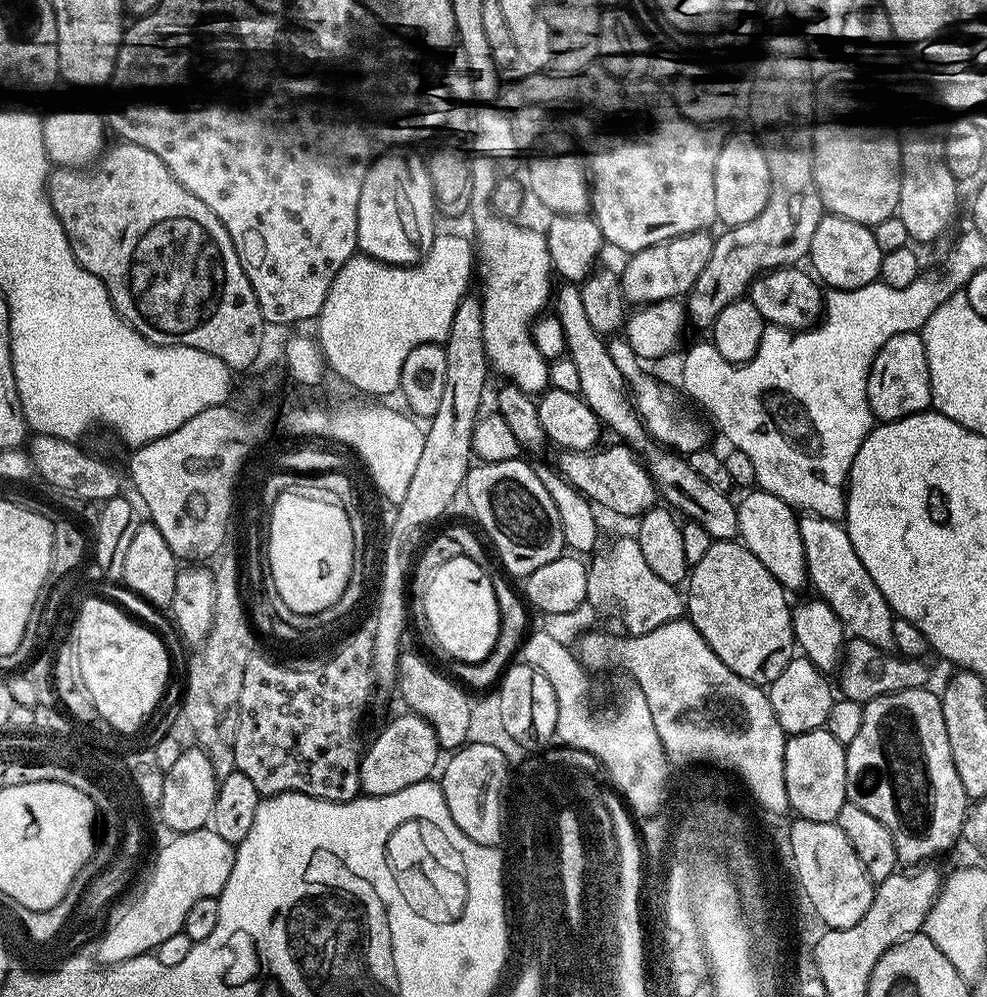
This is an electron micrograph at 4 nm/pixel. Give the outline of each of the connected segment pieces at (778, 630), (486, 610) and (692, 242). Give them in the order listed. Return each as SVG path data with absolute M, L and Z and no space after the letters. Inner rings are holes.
M718 540L713 542L710 550L706 550L706 554L702 554L697 564L691 565L686 581L686 616L698 634L702 634L710 650L722 658L731 672L752 684L767 686L778 678L778 674L782 674L782 670L786 670L797 647L796 636L792 633L792 608L788 604L788 596L774 574L770 574L770 570L766 570L766 566L762 566L762 562L758 562L758 558L754 558L743 544L736 540Z
M470 556L450 558L450 562L438 566L424 595L423 623L428 623L433 638L440 643L446 655L452 656L453 661L478 662L486 658L486 654L494 650L494 642L498 638L500 615L492 577L489 569L484 569Z
M711 231L682 234L658 246L650 246L641 252L631 253L620 272L625 301L629 305L652 304L656 300L675 300L687 297L688 291L698 282L706 262L710 262L710 250L714 236Z

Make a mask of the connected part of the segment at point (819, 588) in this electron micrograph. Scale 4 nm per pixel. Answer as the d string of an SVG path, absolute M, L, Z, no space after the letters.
M807 513L799 519L799 533L802 537L803 554L809 583L822 600L838 614L845 631L853 638L889 651L893 644L893 622L896 619L892 608L886 602L882 590L862 565L850 542L847 529L839 522Z

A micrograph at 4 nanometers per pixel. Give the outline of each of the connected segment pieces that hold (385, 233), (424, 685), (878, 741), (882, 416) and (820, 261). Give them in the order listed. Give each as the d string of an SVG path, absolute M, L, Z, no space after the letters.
M389 150L368 167L362 182L362 194L358 194L358 238L359 251L372 256L383 264L417 264L430 250L434 227L432 228L432 183L425 157L416 150Z
M404 650L400 654L400 665L396 668L395 683L400 684L400 696L408 703L407 707L415 712L417 716L423 716L425 720L431 722L441 749L455 750L463 748L465 744L469 743L468 731L472 728L472 704L468 701L469 693L457 684L451 675L444 673L443 676L438 669L431 668L418 653Z
M925 686L922 688L903 688L900 692L891 692L885 696L874 698L871 702L864 705L864 717L862 718L862 727L858 730L858 734L854 737L854 742L846 745L846 794L848 795L848 803L858 806L861 810L866 810L866 814L870 814L874 818L878 818L878 822L882 822L882 826L886 826L886 830L890 830L890 838L894 838L894 850L896 851L897 861L904 866L920 866L925 862L932 862L935 856L940 856L943 852L948 852L955 846L956 840L961 839L963 830L964 817L968 815L970 809L970 798L964 790L962 790L962 780L958 778L958 770L954 770L954 754L950 754L950 738L946 738L946 722L942 718L942 706L940 705L939 695L934 691L931 692L931 687Z
M920 332L898 334L890 338L882 350L878 350L868 375L868 401L873 417L880 422L901 420L910 414L929 411L932 387L926 362L926 346Z
M825 214L818 222L818 230L814 230L807 259L812 260L811 271L821 285L832 290L858 290L879 281L884 253L878 250L878 242L874 242L874 234L869 225Z

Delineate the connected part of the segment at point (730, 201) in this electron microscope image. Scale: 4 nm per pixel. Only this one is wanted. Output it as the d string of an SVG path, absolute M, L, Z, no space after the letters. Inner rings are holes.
M755 135L731 136L724 141L718 154L718 162L714 166L714 206L716 218L721 225L737 228L762 214L762 206L766 206L766 198L770 198L770 170L766 167L766 154L762 154L760 141Z

